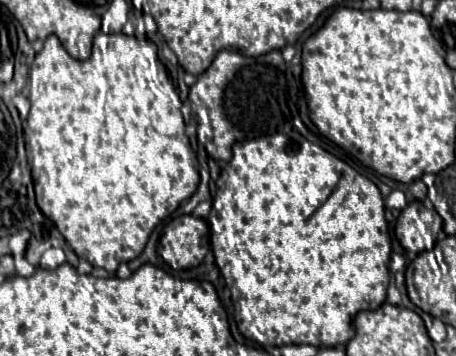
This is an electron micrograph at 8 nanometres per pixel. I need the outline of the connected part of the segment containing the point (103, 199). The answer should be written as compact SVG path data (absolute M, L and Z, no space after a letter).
M99 32L93 42L93 56L89 60L75 60L71 58L57 36L49 36L45 40L43 50L35 56L29 72L29 102L31 110L27 116L27 130L25 130L25 145L31 174L34 182L35 194L37 194L37 206L41 212L55 222L57 230L63 234L67 244L75 250L75 254L83 260L87 260L91 266L105 268L107 272L115 272L121 262L135 260L151 234L151 230L159 223L167 219L175 208L191 198L197 190L199 184L199 172L197 172L197 158L191 150L189 138L185 136L185 122L181 116L181 100L179 94L167 74L165 66L160 62L157 55L156 45L148 40L138 40L135 36L125 36L125 34L103 34Z

